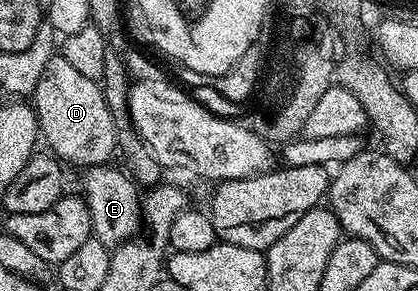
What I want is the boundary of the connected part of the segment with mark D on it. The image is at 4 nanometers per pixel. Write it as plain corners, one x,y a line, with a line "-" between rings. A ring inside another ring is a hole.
55,56
47,60
47,68
31,95
33,111
37,113
37,128
50,151
62,163
88,168
103,166
118,149
115,120
100,85
72,67
66,58

